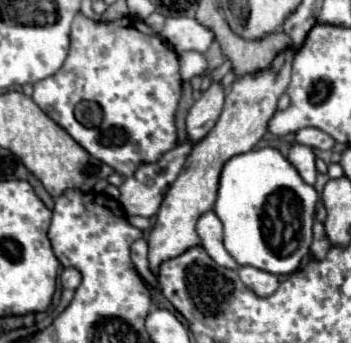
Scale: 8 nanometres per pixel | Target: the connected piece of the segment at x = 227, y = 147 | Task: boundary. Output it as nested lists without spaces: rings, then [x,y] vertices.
[[[284,51],[274,59],[270,71],[262,71],[258,75],[244,75],[244,77],[236,79],[232,85],[232,91],[226,95],[226,103],[224,103],[222,115],[218,117],[216,125],[202,141],[198,141],[192,147],[180,175],[170,185],[170,189],[156,213],[156,225],[150,229],[148,267],[154,277],[158,275],[158,267],[164,261],[174,259],[174,257],[182,255],[186,249],[200,245],[200,237],[196,233],[196,219],[204,211],[212,211],[214,201],[216,201],[220,171],[222,171],[224,163],[234,155],[254,149],[254,145],[266,133],[266,123],[274,115],[276,103],[290,83],[292,59],[294,59],[294,51]]]

